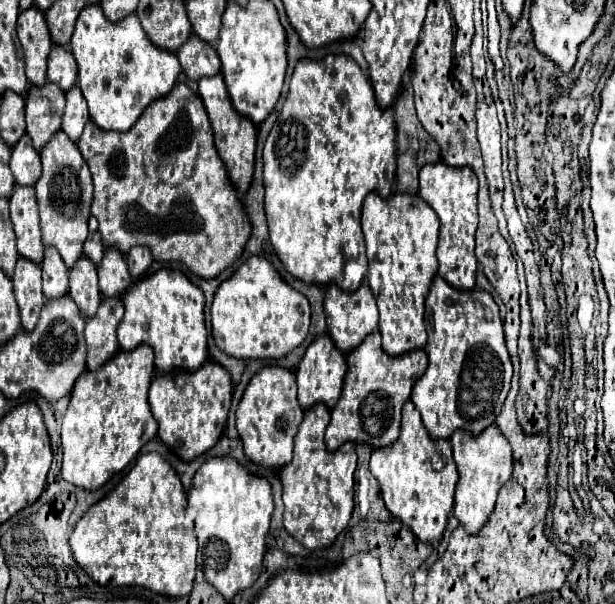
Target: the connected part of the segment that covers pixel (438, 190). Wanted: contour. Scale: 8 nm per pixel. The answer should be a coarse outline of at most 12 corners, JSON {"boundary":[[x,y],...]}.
{"boundary":[[470,167],[420,169],[440,219],[438,275],[474,289],[478,179]]}

